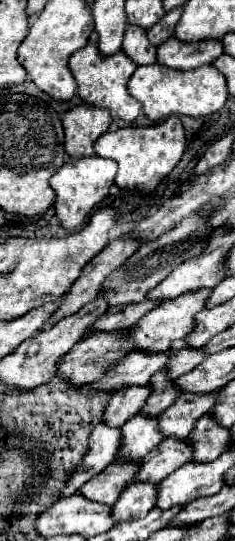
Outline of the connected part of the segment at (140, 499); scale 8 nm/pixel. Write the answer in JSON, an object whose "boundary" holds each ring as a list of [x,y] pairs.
{"boundary":[[[151,483],[127,485],[121,491],[117,503],[111,507],[113,519],[117,523],[123,523],[123,521],[133,521],[133,519],[145,517],[155,505],[155,487],[157,485],[151,485]]]}

